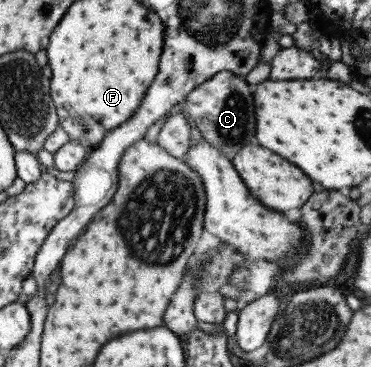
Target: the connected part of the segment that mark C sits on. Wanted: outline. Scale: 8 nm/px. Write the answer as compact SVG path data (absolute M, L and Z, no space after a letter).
M218 72L195 89L191 89L181 105L187 111L189 119L195 123L195 129L199 131L201 138L213 149L218 149L229 161L237 155L241 147L253 141L255 117L249 91L251 86L243 77L230 72Z

